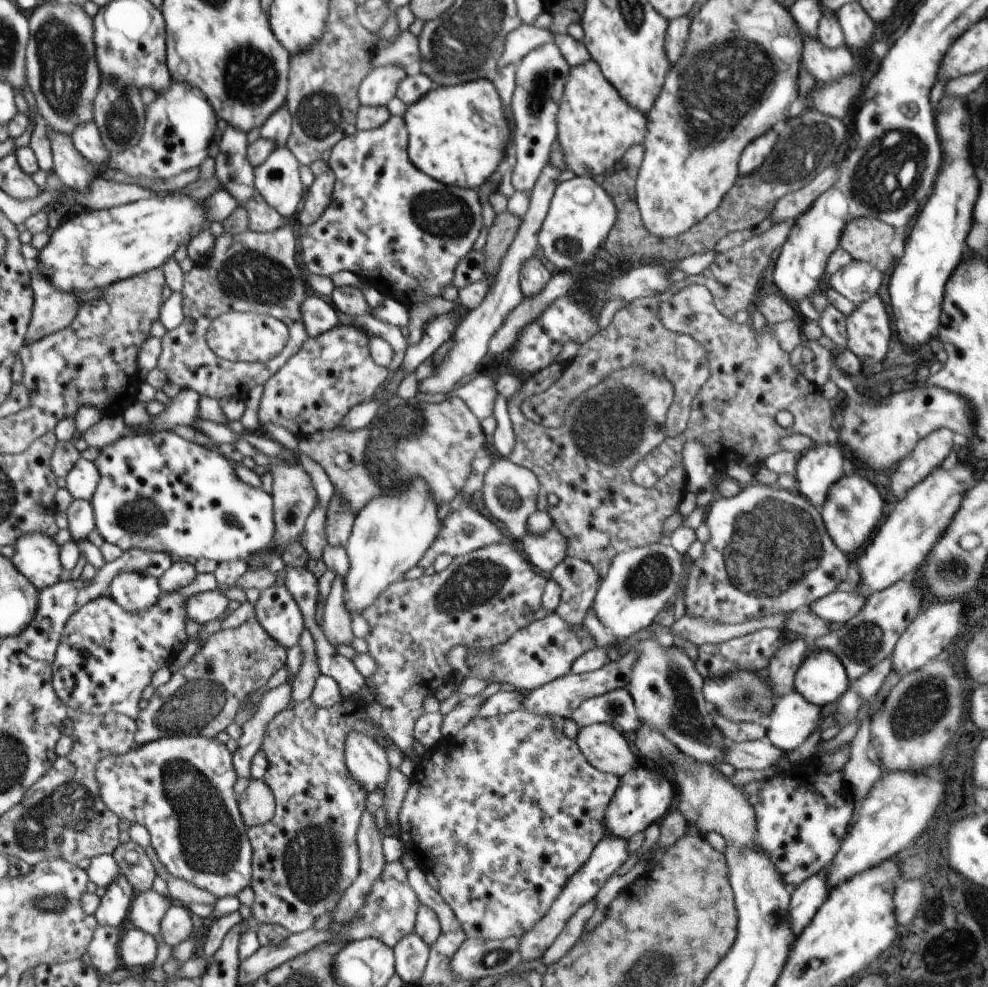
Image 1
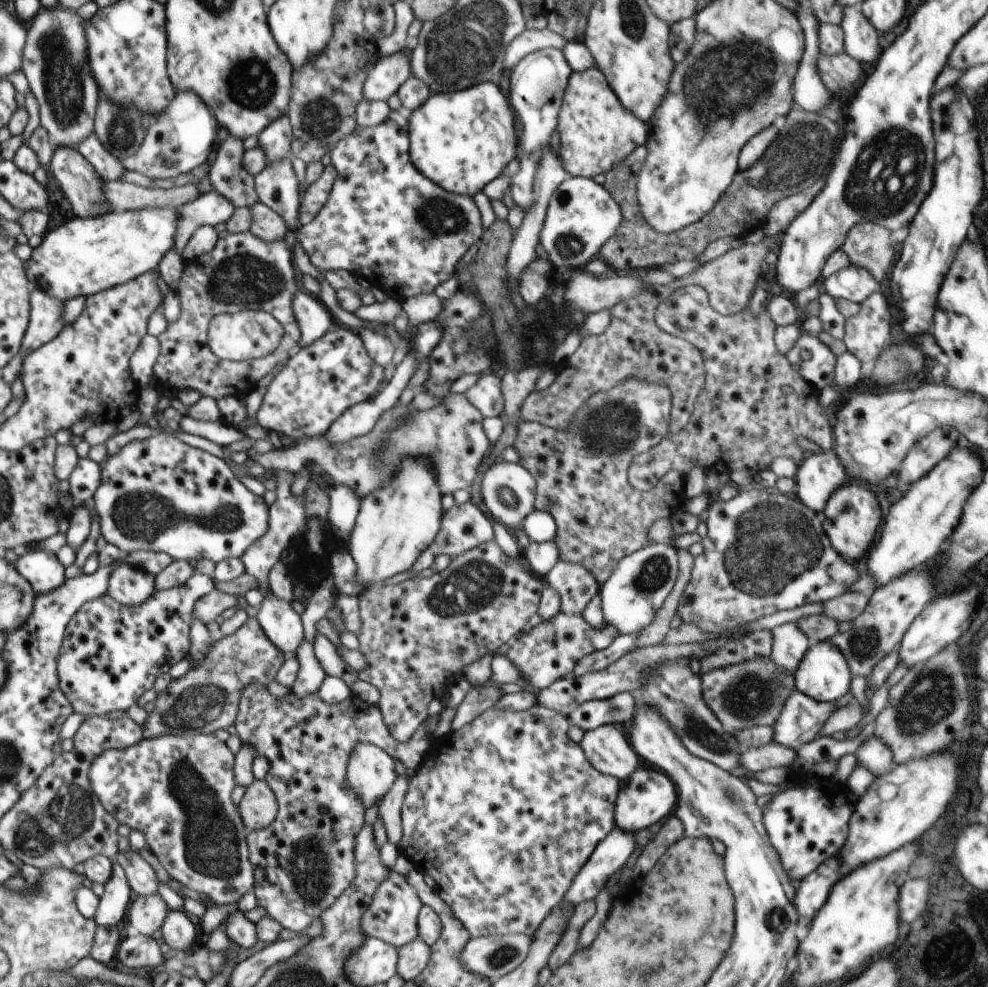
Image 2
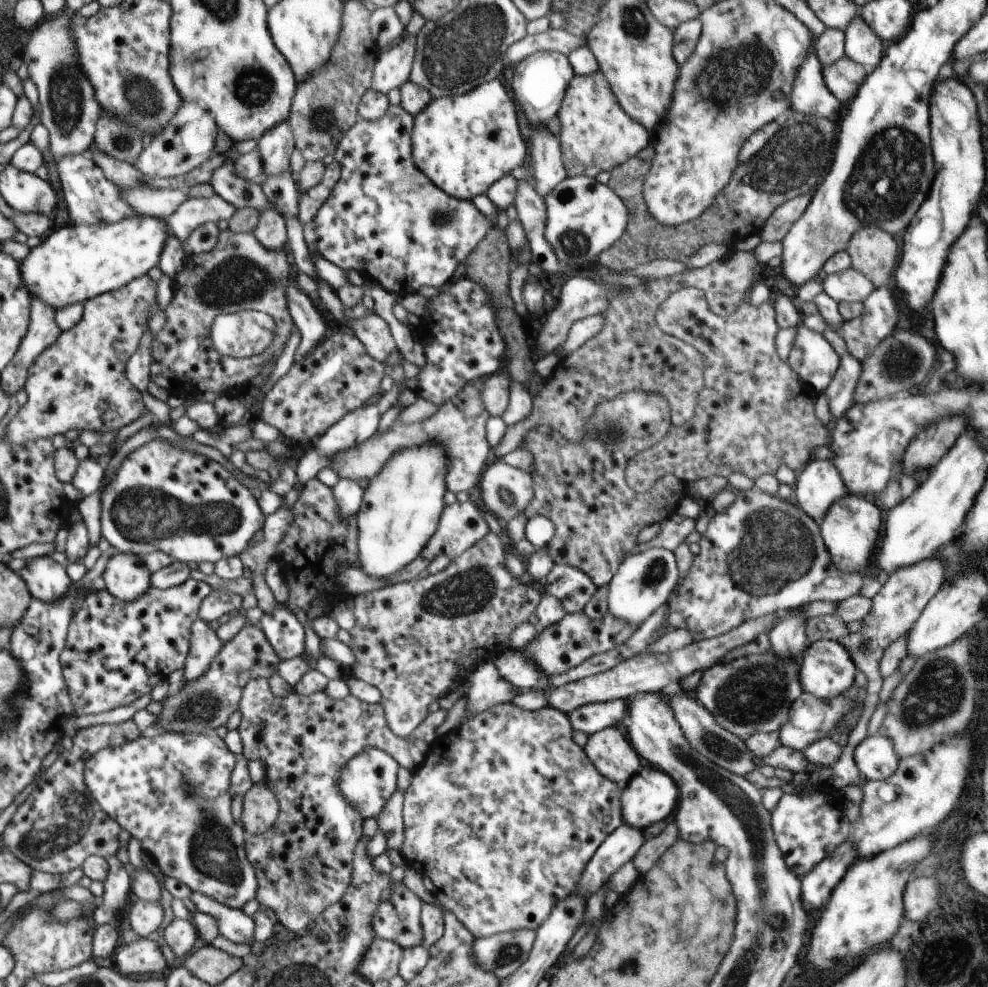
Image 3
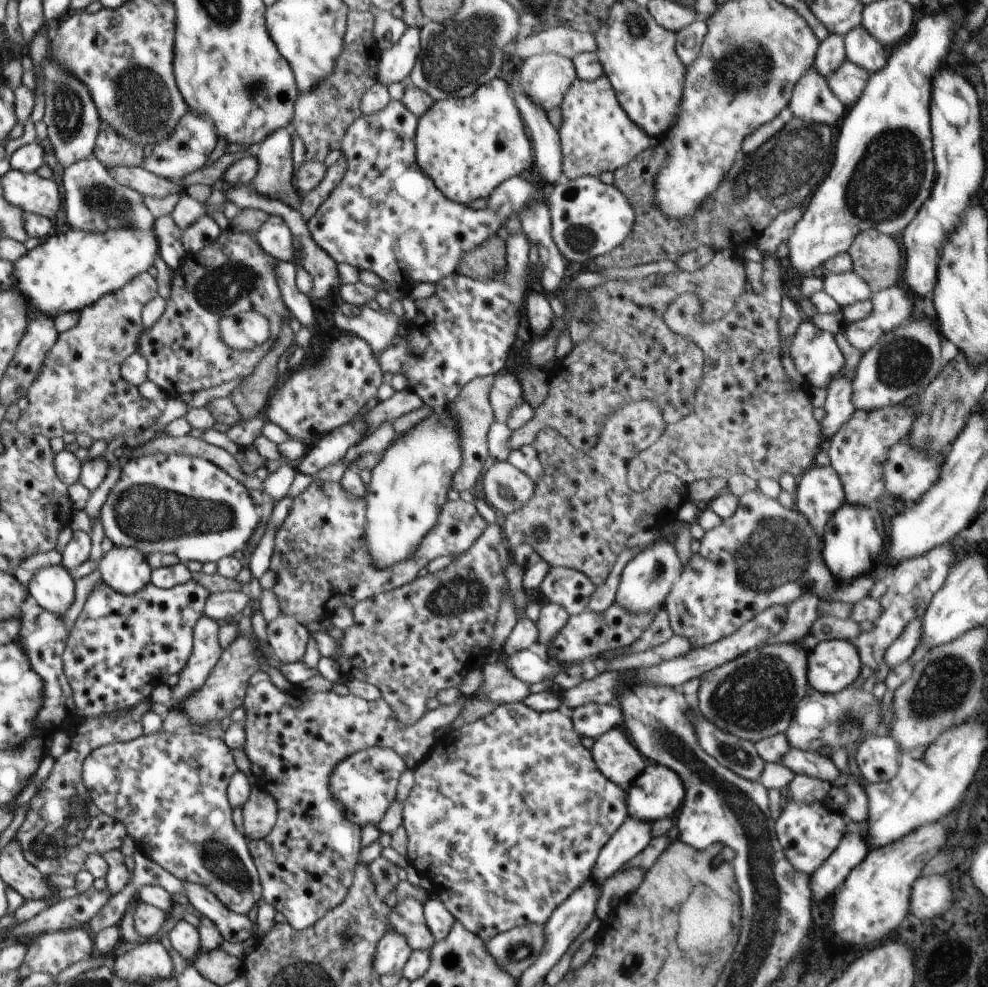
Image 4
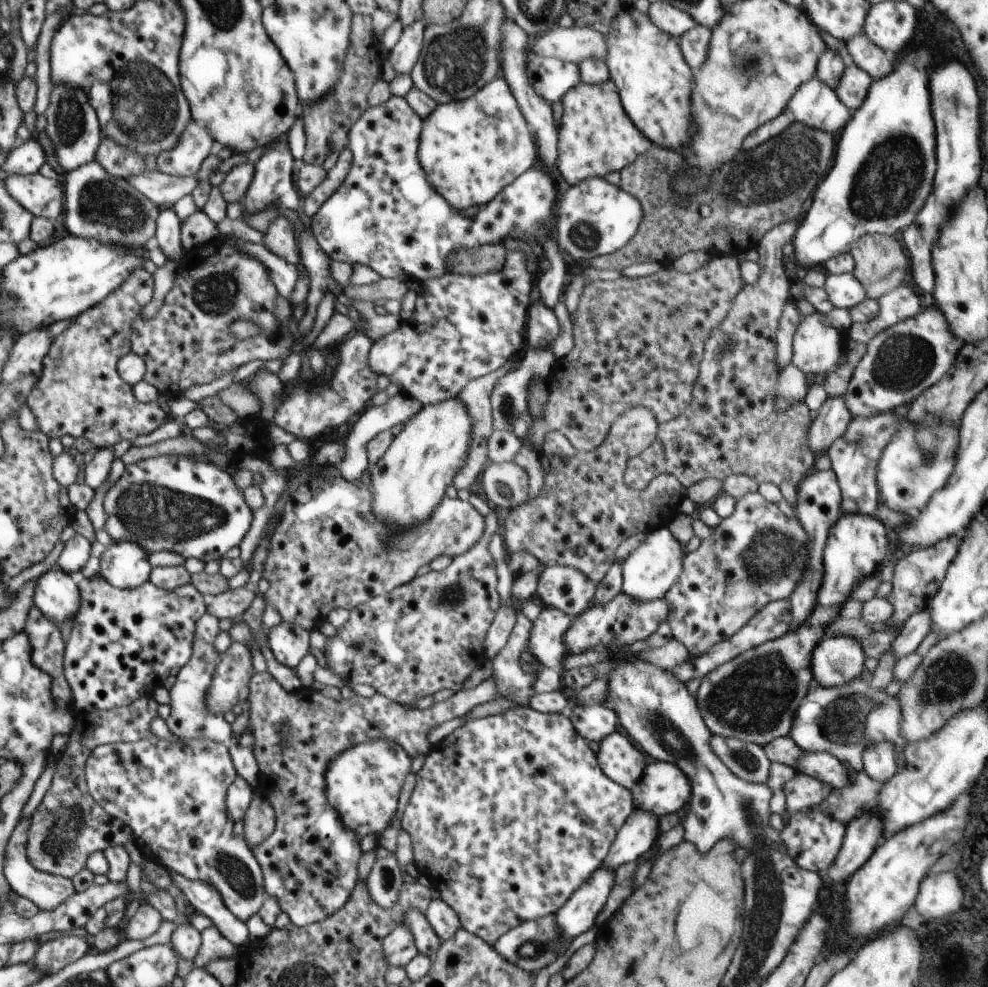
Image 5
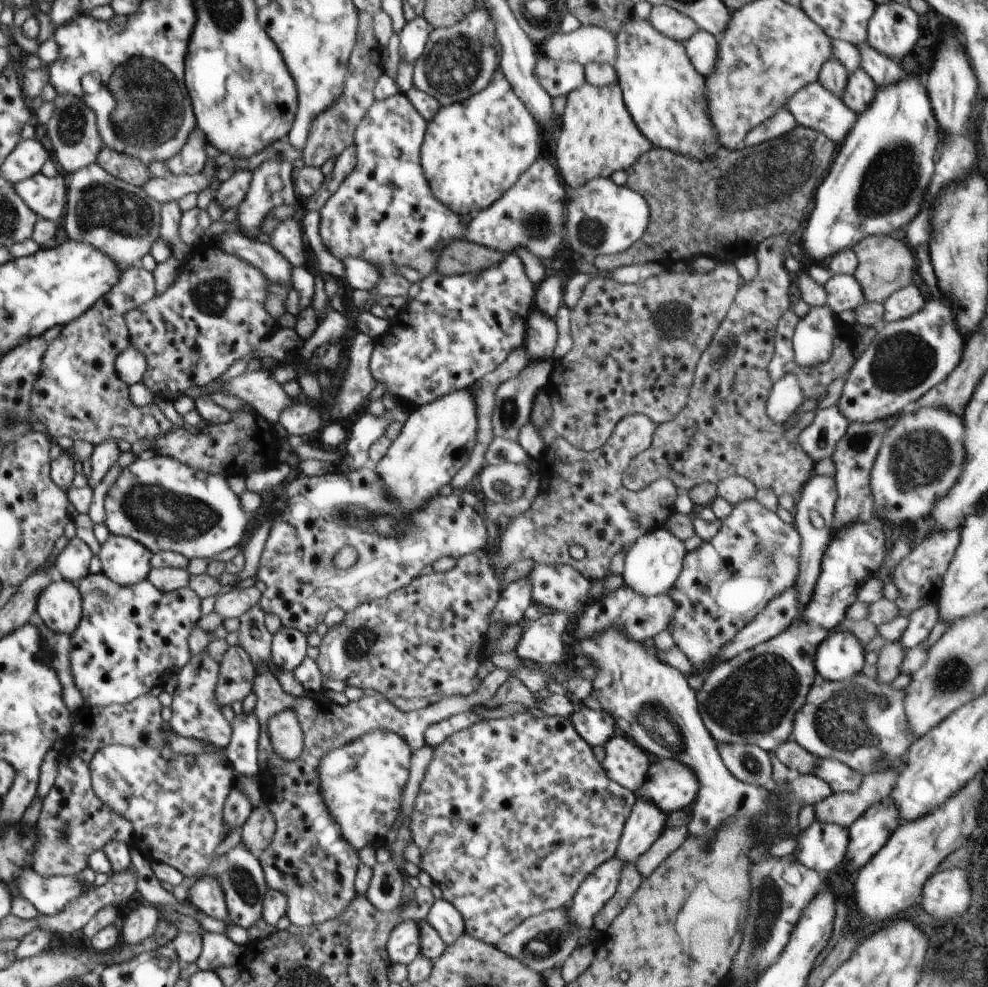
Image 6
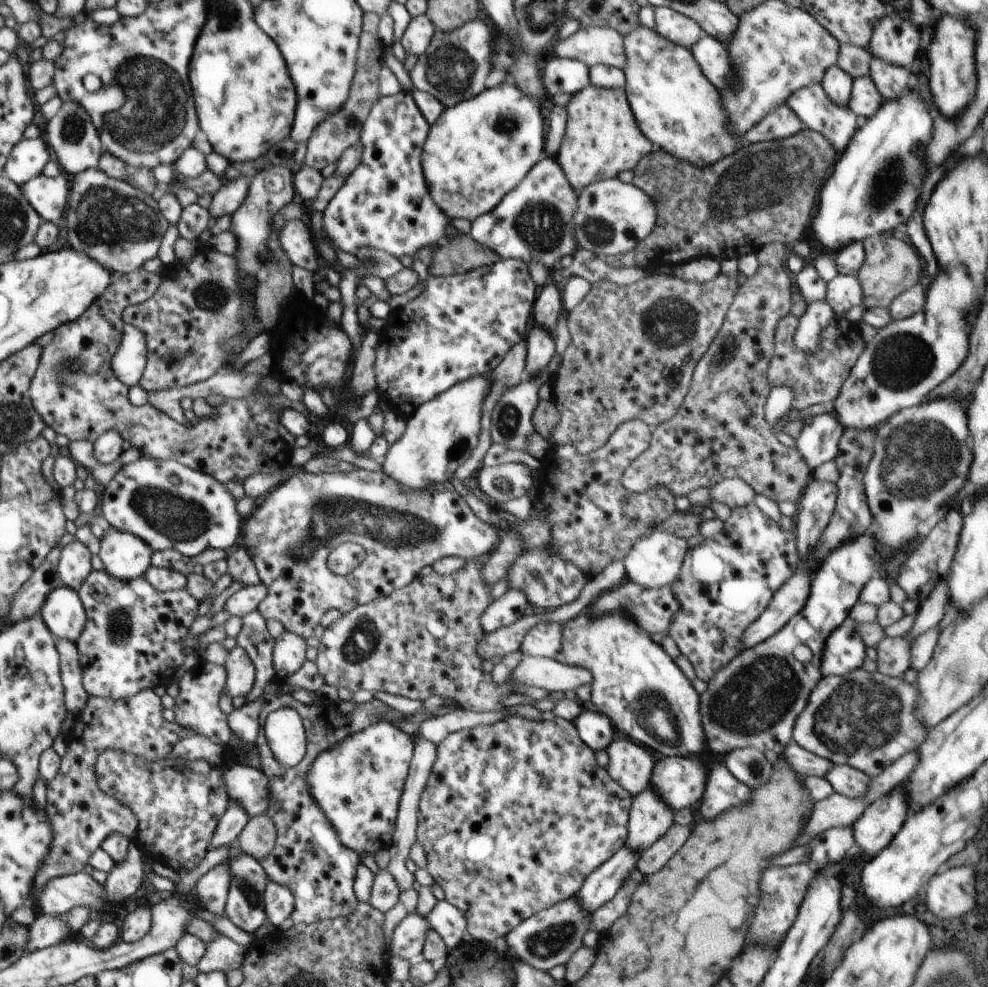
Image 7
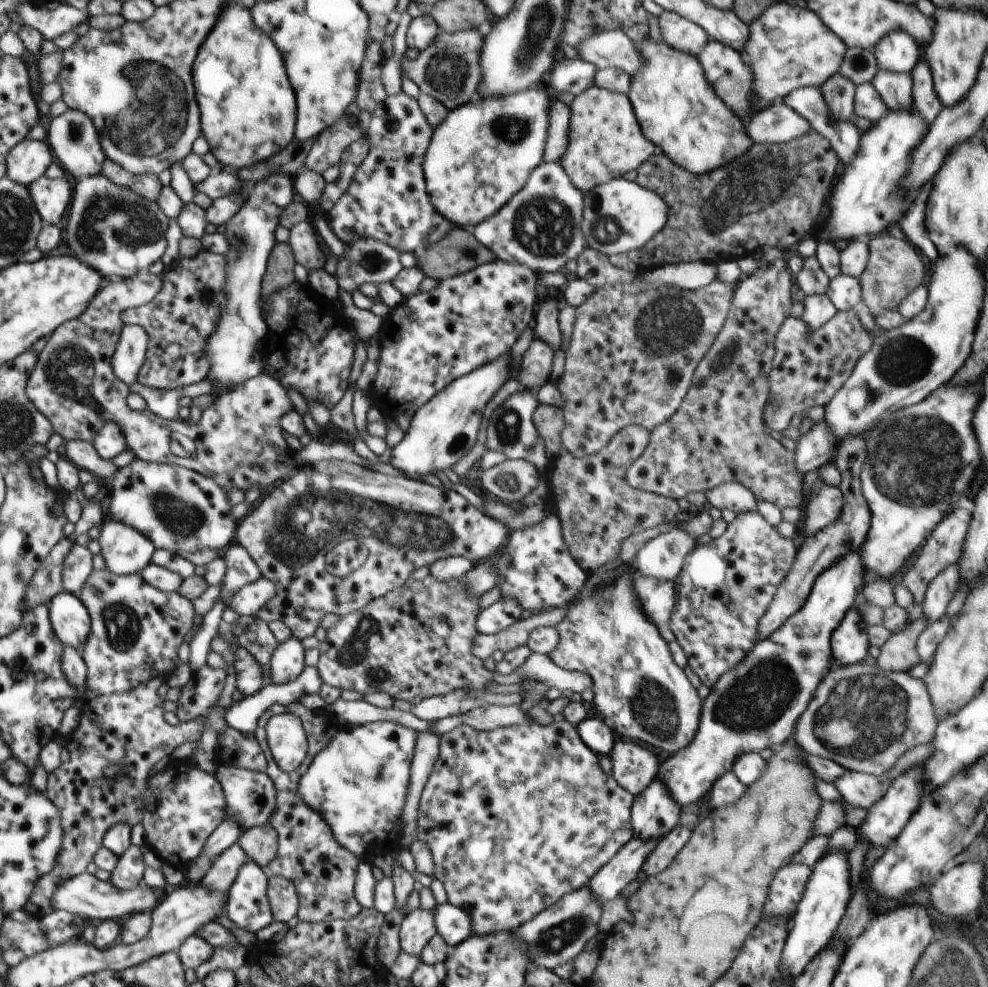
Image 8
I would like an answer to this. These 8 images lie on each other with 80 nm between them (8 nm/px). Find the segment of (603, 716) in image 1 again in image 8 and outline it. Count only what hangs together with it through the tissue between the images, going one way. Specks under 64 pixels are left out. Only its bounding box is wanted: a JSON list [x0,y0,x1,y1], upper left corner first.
[577,718,617,756]

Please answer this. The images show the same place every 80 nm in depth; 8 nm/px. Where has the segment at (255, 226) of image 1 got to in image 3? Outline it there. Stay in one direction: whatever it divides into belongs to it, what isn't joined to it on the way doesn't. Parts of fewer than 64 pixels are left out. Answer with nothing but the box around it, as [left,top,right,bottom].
[253,210,287,251]

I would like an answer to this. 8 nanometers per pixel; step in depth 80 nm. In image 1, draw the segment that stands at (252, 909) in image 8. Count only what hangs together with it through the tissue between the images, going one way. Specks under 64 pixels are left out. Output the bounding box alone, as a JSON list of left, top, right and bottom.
[95,736,253,899]

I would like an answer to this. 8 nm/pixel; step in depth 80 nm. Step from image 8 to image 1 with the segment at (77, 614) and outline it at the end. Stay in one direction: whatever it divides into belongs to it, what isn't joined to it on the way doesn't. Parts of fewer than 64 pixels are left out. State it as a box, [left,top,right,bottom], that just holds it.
[13,533,62,590]

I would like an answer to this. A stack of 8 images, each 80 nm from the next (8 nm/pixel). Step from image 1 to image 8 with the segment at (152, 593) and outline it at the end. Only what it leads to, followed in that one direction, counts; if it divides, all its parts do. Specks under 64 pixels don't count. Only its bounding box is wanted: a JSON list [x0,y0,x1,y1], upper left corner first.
[97,519,157,575]

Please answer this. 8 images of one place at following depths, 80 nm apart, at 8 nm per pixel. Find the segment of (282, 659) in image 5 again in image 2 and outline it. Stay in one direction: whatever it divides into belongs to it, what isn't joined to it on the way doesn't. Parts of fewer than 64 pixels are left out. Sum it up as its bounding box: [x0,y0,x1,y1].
[256,592,305,657]

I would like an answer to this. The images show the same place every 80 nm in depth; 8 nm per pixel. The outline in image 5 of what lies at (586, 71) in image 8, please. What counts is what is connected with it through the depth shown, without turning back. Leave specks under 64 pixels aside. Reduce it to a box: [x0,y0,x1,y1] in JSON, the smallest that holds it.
[527,53,581,104]

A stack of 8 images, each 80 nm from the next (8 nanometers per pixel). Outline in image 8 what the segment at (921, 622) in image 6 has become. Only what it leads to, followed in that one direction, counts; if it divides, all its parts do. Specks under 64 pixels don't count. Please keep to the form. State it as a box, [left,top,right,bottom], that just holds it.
[923,564,961,622]

